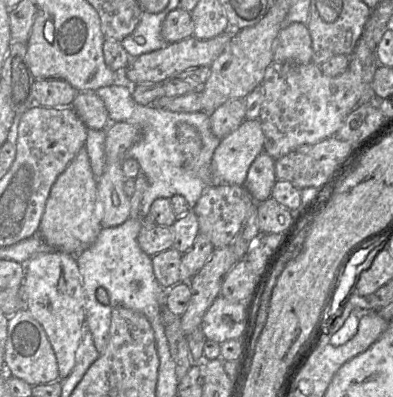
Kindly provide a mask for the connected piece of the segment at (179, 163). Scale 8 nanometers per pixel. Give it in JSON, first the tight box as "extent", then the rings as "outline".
{"extent":[95,81,221,218],"outline":[[[122,81],[101,87],[95,93],[104,102],[110,122],[127,122],[141,130],[141,139],[129,148],[125,154],[125,159],[133,158],[139,163],[140,173],[146,177],[148,182],[142,200],[140,218],[144,218],[150,213],[151,205],[155,199],[171,199],[175,195],[183,196],[190,209],[193,209],[205,190],[205,184],[200,178],[192,174],[190,162],[181,150],[176,132],[178,125],[181,123],[194,126],[202,140],[203,162],[211,163],[214,151],[221,139],[217,138],[211,130],[210,114],[205,112],[171,112],[154,105],[143,106],[133,100],[131,91],[131,85]]]}

